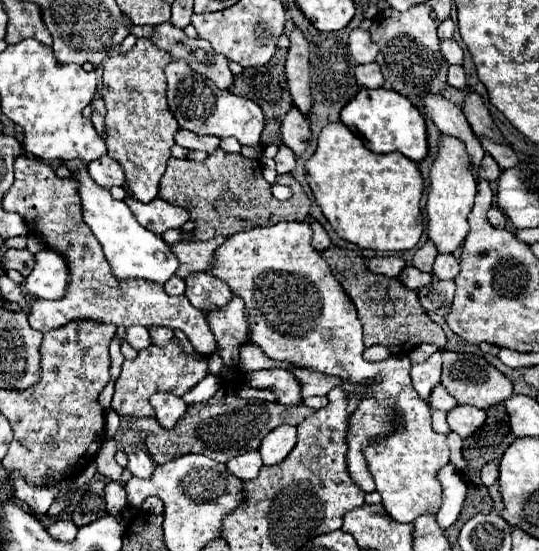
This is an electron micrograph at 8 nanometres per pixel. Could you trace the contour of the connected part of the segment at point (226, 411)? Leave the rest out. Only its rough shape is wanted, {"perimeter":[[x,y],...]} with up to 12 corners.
{"perimeter":[[232,385],[194,403],[174,429],[146,431],[160,465],[186,453],[230,461],[314,409],[240,399]]}

